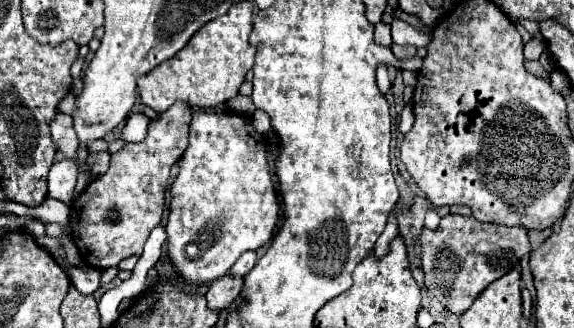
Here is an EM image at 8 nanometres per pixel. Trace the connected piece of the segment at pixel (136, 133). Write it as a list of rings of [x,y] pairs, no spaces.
[[[132,114],[122,130],[122,136],[126,142],[142,142],[144,136],[146,136],[146,130],[148,130],[148,124],[150,124],[150,118],[144,116],[144,114]]]

